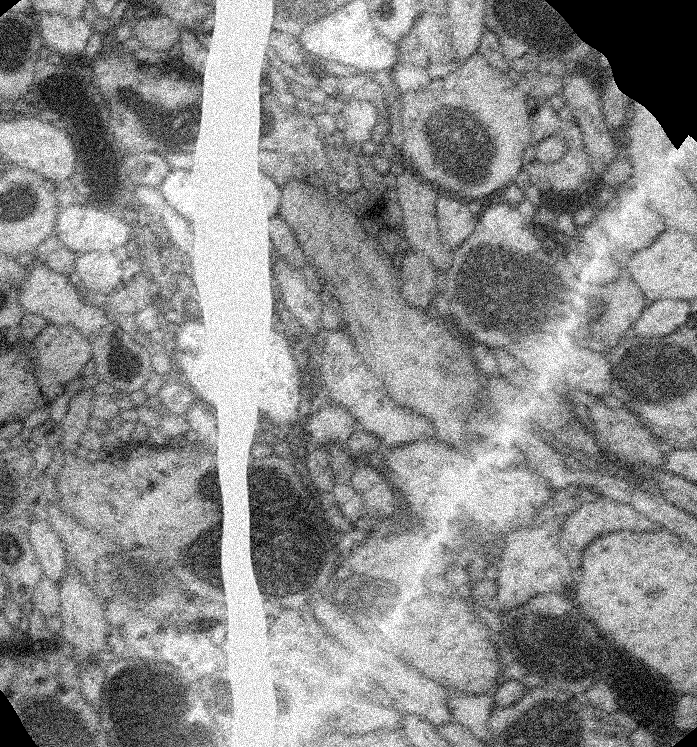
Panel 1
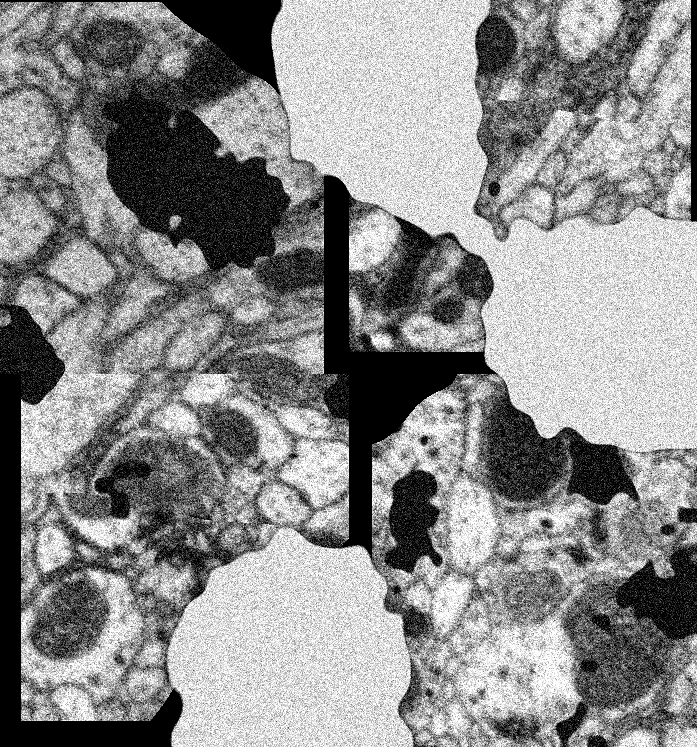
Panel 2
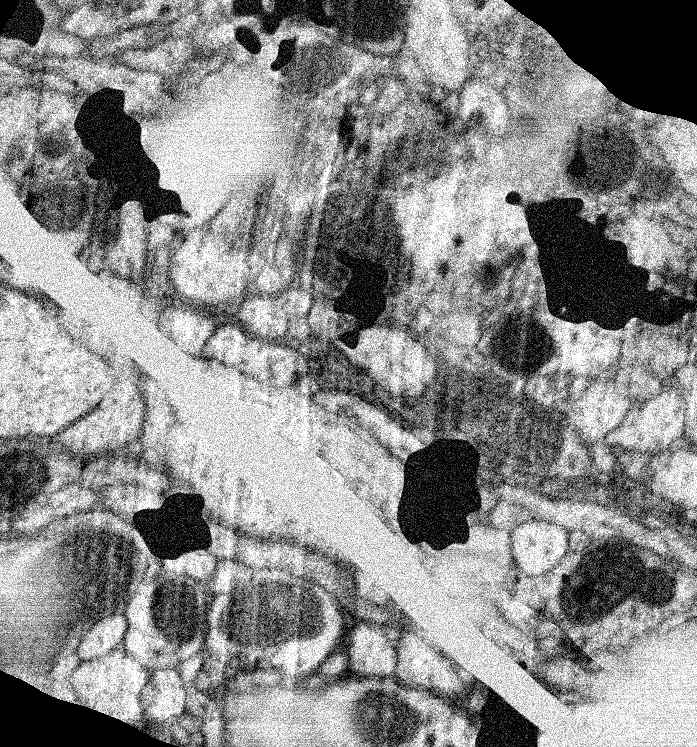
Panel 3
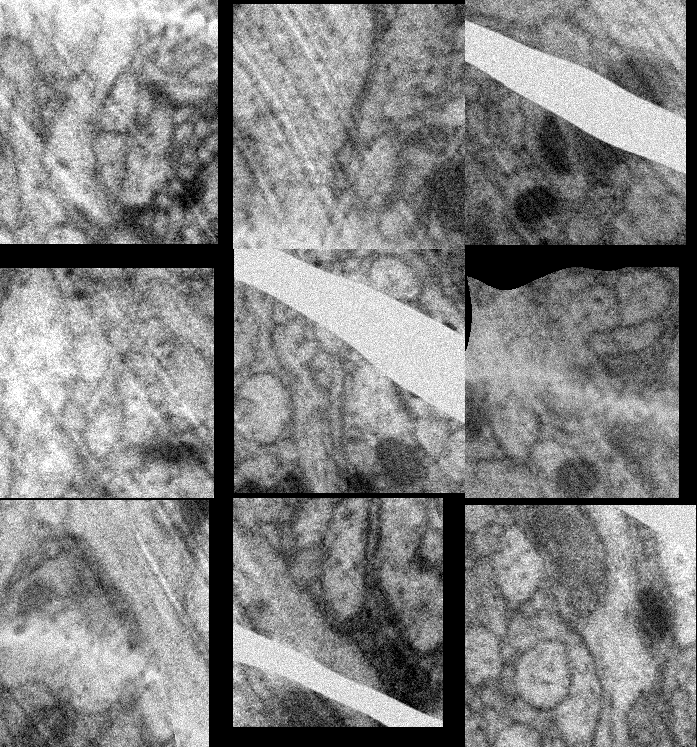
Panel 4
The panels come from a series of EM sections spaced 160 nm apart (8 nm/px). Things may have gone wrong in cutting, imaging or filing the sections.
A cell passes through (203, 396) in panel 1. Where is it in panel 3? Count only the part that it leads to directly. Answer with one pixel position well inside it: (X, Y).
(399, 363)

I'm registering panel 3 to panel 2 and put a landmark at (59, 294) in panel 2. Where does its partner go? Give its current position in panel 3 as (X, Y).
(207, 348)

